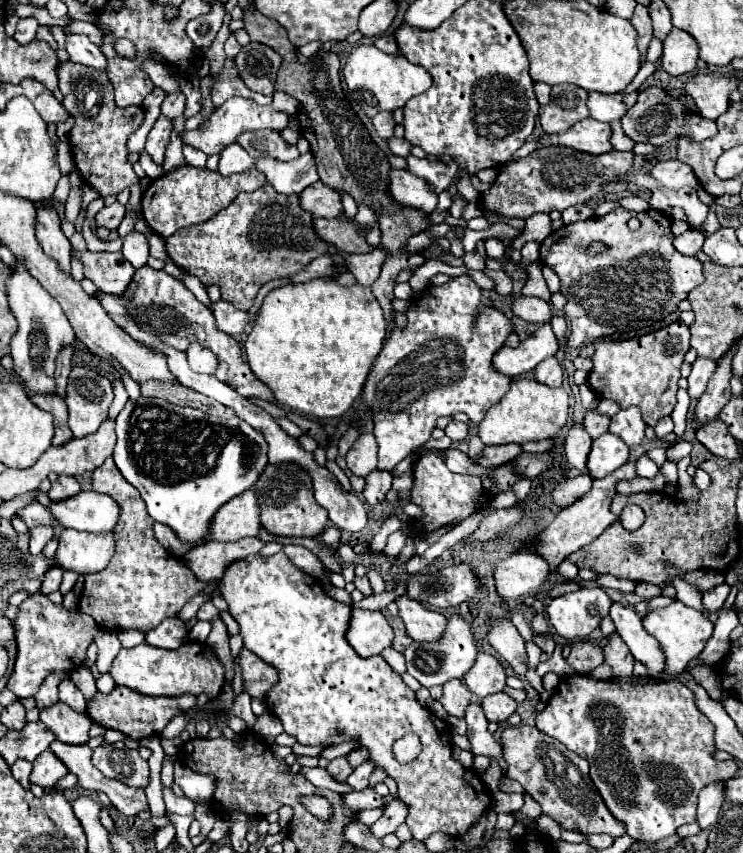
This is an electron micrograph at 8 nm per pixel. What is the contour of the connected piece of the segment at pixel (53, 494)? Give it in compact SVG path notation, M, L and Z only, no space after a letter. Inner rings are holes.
M58 476L58 480L52 484L48 496L50 500L66 500L66 498L72 498L80 492L80 484L74 476Z

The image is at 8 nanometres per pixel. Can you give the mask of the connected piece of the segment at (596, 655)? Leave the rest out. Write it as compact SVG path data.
M578 640L572 642L572 650L568 656L568 664L578 672L578 674L590 674L596 666L604 662L604 652L598 644Z

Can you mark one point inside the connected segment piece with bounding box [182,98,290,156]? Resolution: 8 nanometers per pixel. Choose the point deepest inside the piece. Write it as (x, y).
(238, 115)

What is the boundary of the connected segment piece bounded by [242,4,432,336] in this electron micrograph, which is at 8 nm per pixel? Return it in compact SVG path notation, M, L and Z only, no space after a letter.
M254 4L250 10L244 10L244 30L250 34L252 42L266 44L274 48L282 56L282 70L276 78L276 90L284 90L286 94L294 96L300 104L298 108L298 120L300 120L300 134L310 142L310 150L316 158L316 168L320 174L320 180L334 190L350 194L356 204L364 204L370 210L380 214L380 230L382 240L380 246L386 250L388 260L382 264L380 278L372 284L372 292L378 298L386 322L386 336L390 336L390 328L394 328L392 316L392 300L394 300L394 286L396 276L410 266L422 266L427 259L422 254L406 252L408 238L414 234L420 234L422 230L430 228L432 222L428 220L426 212L418 212L418 208L406 208L388 194L390 186L390 162L388 156L376 146L376 142L370 138L364 122L356 116L352 106L348 104L342 88L340 88L340 60L334 52L318 50L316 58L312 58L308 64L302 64L298 60L298 50L290 44L286 30L272 18L266 18L258 10L254 10Z

